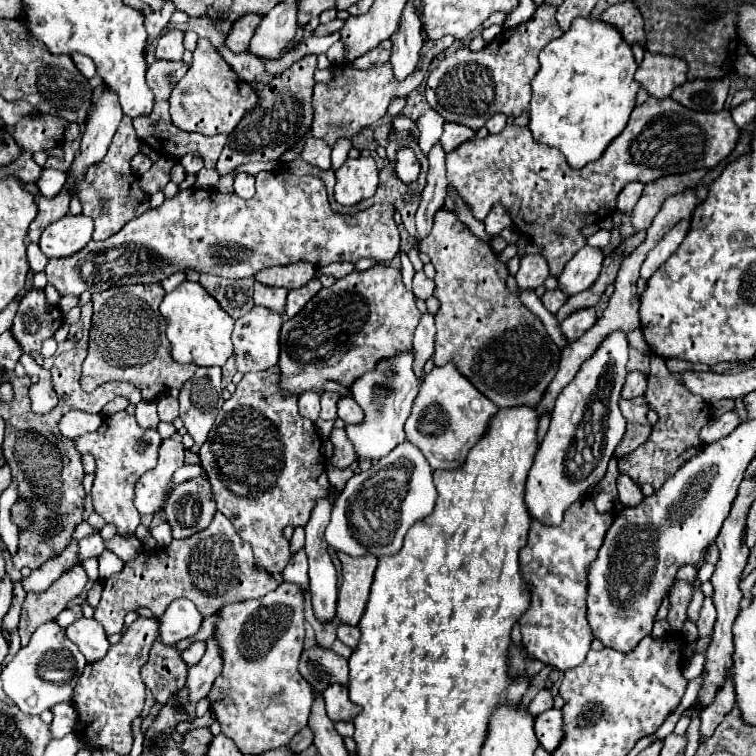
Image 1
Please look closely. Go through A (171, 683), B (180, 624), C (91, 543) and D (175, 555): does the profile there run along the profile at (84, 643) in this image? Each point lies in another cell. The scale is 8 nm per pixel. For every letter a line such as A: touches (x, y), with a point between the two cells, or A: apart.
A: apart
B: apart
C: apart
D: touches (101, 625)

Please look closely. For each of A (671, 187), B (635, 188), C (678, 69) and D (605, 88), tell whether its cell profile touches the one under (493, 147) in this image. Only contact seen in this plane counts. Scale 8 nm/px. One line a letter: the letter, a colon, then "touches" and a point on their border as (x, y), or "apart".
A: touches (676, 173)
B: touches (623, 188)
C: touches (659, 99)
D: touches (564, 155)

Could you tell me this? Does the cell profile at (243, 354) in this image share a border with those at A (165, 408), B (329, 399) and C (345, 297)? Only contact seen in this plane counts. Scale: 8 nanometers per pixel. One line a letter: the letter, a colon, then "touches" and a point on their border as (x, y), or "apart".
A: apart
B: apart
C: touches (279, 342)

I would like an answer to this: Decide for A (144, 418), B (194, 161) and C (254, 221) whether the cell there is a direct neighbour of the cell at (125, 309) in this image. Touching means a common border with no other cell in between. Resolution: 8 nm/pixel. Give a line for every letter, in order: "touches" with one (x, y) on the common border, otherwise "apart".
A: touches (150, 400)
B: apart
C: touches (135, 283)

